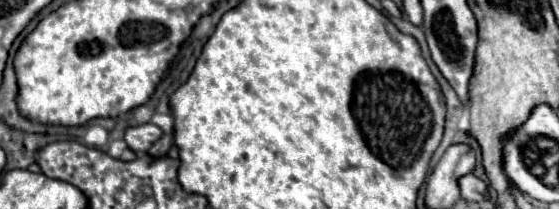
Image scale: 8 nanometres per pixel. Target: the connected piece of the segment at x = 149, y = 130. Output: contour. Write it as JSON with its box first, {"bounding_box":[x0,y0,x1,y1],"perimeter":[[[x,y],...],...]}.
{"bounding_box":[125,123,161,153],"perimeter":[[[145,123],[139,127],[131,127],[125,131],[125,143],[129,145],[129,149],[133,149],[135,153],[147,153],[149,147],[161,137],[161,129],[153,123]]]}

